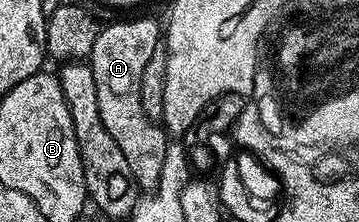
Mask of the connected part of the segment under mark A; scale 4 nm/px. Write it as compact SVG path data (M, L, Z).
M139 17L136 21L115 21L112 25L104 24L100 28L89 56L93 80L97 83L97 107L101 111L101 123L105 123L105 131L109 131L117 147L121 147L125 160L129 163L129 171L133 171L133 179L143 191L154 191L158 188L169 144L169 134L166 128L162 124L149 120L141 107L141 77L145 75L145 67L149 64L149 58L153 56L153 47L159 44L161 44L160 22L158 25L157 22L150 21L147 17Z

